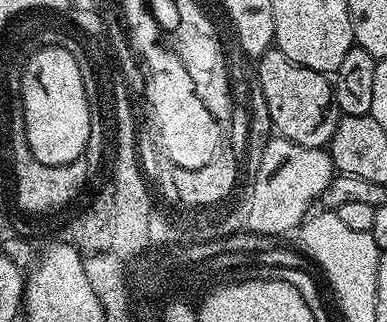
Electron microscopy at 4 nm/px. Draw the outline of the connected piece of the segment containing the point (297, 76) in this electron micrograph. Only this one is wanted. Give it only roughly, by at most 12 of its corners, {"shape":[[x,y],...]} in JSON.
{"shape":[[277,48],[257,59],[274,133],[309,148],[335,131],[332,83]]}

